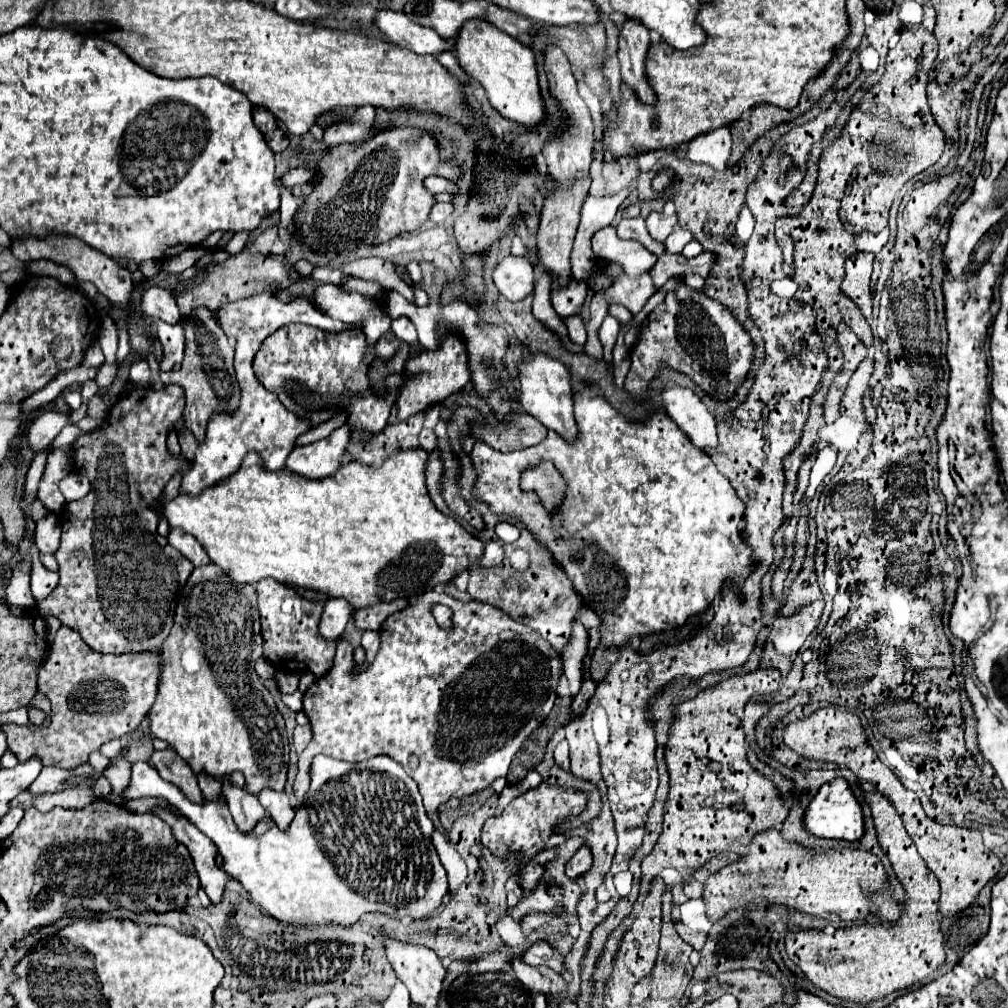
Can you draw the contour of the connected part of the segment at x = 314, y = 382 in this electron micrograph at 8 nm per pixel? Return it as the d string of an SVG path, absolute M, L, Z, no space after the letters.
M291 323L277 329L263 341L261 349L255 355L253 369L261 385L267 391L275 393L285 409L291 409L291 413L295 413L297 417L311 419L311 427L319 427L335 415L345 413L345 425L351 429L351 437L357 439L359 435L367 435L365 441L369 441L387 425L391 407L401 393L403 381L407 379L405 369L387 375L383 379L385 393L377 395L373 381L369 379L369 369L377 359L391 363L399 347L401 339L393 333L393 329L385 331L377 343L369 345L365 333L355 327L331 333L311 325Z

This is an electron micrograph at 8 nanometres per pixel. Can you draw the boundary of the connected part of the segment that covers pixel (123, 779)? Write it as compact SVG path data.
M127 757L119 759L117 765L113 765L113 767L109 767L105 771L105 777L111 781L115 793L123 793L125 791L125 787L129 785L129 775L131 775L131 765L129 765Z

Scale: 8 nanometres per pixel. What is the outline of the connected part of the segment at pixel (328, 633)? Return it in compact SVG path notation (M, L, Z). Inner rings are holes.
M329 599L319 621L319 635L327 641L337 641L347 621L351 619L351 615L353 615L353 609L345 599Z

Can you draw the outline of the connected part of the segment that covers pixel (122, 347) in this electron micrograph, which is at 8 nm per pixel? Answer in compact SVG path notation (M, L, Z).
M125 329L120 330L119 332L119 346L116 354L116 360L120 364L122 363L128 354L130 353L130 345L127 331Z

